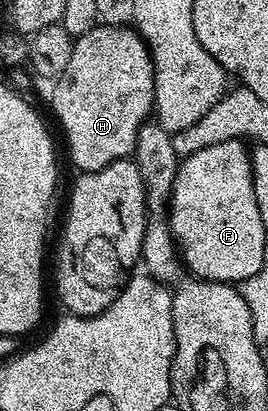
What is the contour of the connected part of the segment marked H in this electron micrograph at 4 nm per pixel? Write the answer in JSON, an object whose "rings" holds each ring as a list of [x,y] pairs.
{"rings":[[[98,25],[95,29],[76,36],[71,49],[71,59],[67,63],[67,67],[62,70],[61,75],[57,76],[53,85],[53,111],[57,114],[62,129],[65,130],[65,143],[69,146],[69,159],[78,167],[76,169],[78,172],[98,171],[107,165],[111,165],[116,159],[128,159],[134,154],[139,129],[153,115],[153,59],[149,55],[149,46],[145,44],[138,31],[129,25],[126,27]]]}

